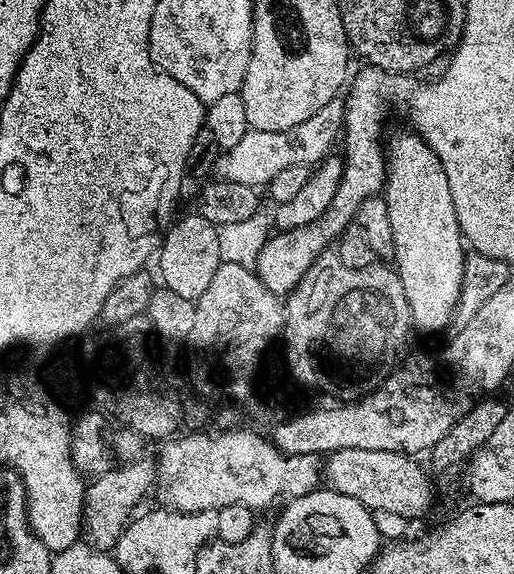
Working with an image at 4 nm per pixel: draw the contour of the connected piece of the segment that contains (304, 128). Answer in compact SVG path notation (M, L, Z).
M335 96L330 102L325 103L323 107L311 115L311 119L305 119L302 123L287 131L259 131L258 129L249 129L239 144L227 150L222 150L216 159L216 165L213 168L213 175L216 180L246 184L253 188L266 186L275 175L279 175L284 168L293 166L313 167L320 163L324 158L332 154L334 143L342 136L345 124L345 100L342 96Z

